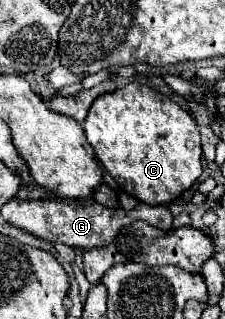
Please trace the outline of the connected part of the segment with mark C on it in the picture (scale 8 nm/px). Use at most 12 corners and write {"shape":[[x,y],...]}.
{"shape":[[138,81],[100,95],[84,133],[136,201],[202,175],[190,113]]}

